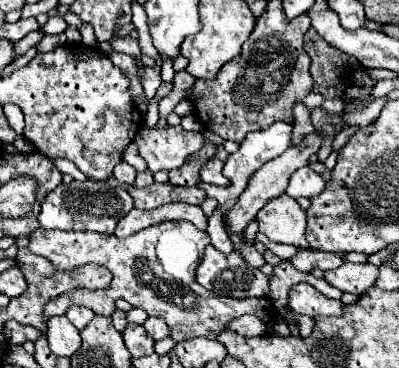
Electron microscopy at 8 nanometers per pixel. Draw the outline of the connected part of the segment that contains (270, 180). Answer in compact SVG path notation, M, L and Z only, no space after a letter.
M315 131L315 133L307 135L301 145L293 145L293 147L287 149L283 155L279 155L279 157L267 161L267 163L255 173L255 177L251 177L247 189L241 193L241 197L237 199L237 203L225 213L225 231L227 231L229 235L243 233L243 229L255 219L257 211L259 211L269 199L273 199L273 197L285 193L285 189L287 189L287 185L289 185L291 173L295 173L299 167L305 167L307 161L309 161L309 157L319 151L319 145L321 145L321 137L319 137L319 133Z

